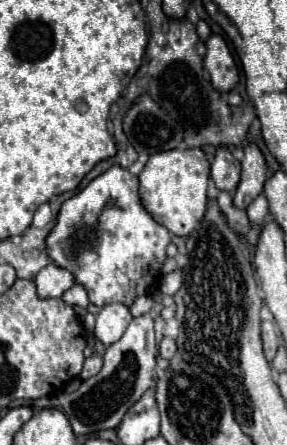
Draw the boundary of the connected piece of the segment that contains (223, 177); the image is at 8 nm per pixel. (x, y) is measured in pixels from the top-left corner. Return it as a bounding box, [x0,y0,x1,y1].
[210,147,240,193]

